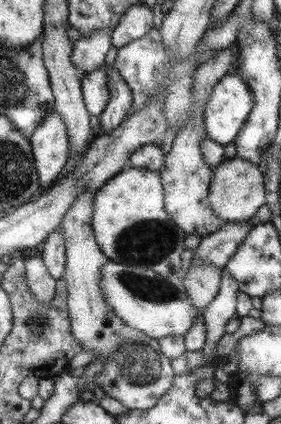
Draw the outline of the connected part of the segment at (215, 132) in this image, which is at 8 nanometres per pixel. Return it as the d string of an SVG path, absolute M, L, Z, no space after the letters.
M238 75L219 81L208 101L205 128L210 139L222 146L234 143L254 108L251 88Z

